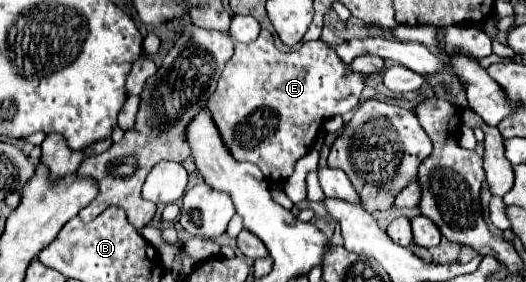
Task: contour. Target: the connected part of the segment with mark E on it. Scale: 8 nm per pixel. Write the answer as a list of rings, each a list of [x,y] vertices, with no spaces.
[[[261,29],[253,43],[235,43],[235,53],[225,63],[217,89],[209,97],[207,107],[237,161],[255,163],[271,183],[283,183],[293,173],[297,159],[303,157],[315,143],[323,123],[333,115],[345,115],[357,107],[367,79],[369,75],[353,71],[323,41],[305,41],[299,51],[281,53],[273,45],[271,31]]]

